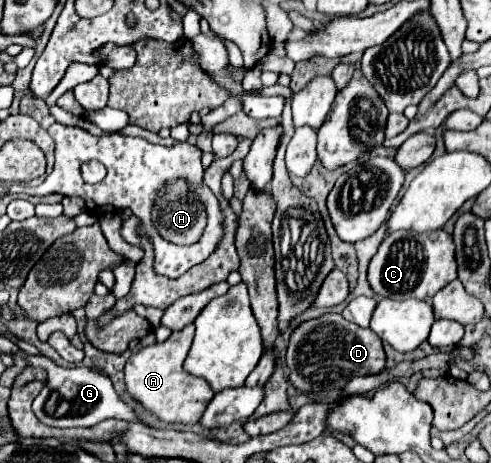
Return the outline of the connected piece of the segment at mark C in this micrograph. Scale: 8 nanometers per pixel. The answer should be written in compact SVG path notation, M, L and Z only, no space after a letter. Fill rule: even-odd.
M444 229L430 233L388 233L380 243L378 253L372 257L368 267L368 283L376 295L388 299L432 299L438 289L456 279L456 257L454 257L454 241Z

